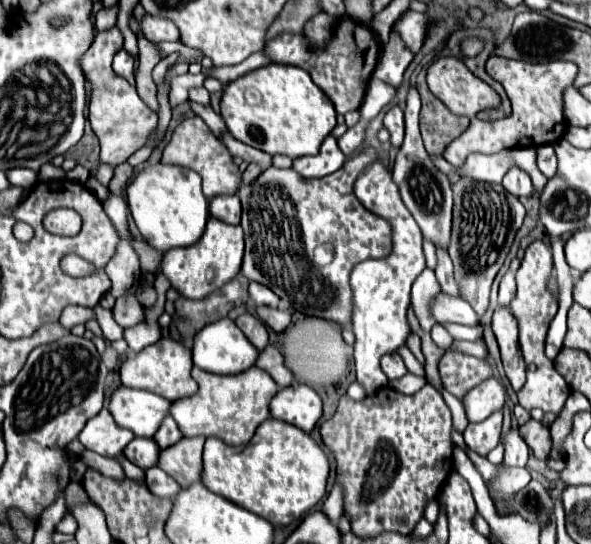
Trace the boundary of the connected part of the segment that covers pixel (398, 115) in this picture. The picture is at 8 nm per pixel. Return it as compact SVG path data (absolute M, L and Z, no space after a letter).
M393 106L387 114L385 114L385 120L383 120L385 128L389 130L391 138L391 146L399 148L403 144L403 134L405 134L405 126L403 126L403 110L399 106Z

